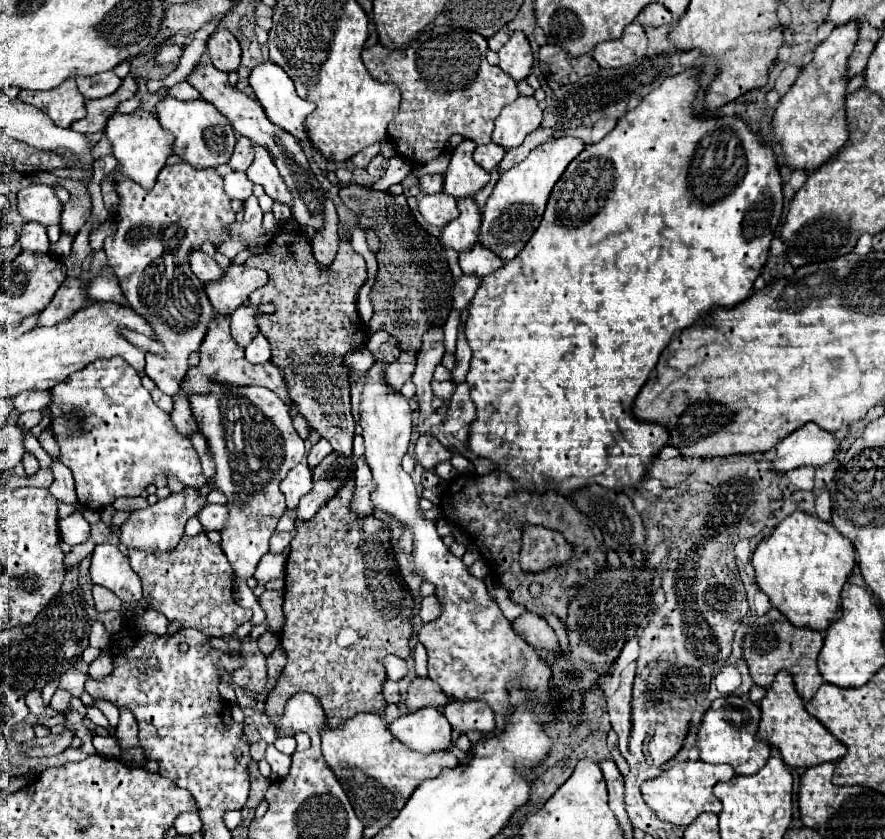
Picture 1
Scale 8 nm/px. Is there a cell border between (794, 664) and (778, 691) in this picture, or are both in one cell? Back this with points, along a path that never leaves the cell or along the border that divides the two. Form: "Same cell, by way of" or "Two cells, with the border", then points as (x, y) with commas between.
Two cells, with the border (766, 689), (773, 683), (775, 676), (780, 671), (787, 671), (793, 677), (795, 690), (804, 702)

